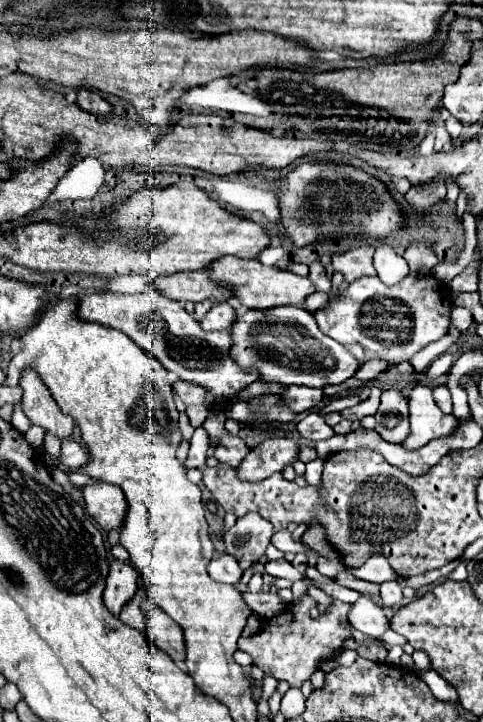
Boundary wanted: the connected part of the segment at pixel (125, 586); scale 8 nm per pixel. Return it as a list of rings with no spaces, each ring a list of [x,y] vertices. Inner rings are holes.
[[[114,561],[110,565],[110,573],[106,577],[104,589],[104,605],[112,615],[118,615],[122,607],[130,601],[130,597],[138,589],[138,573],[128,563]]]

